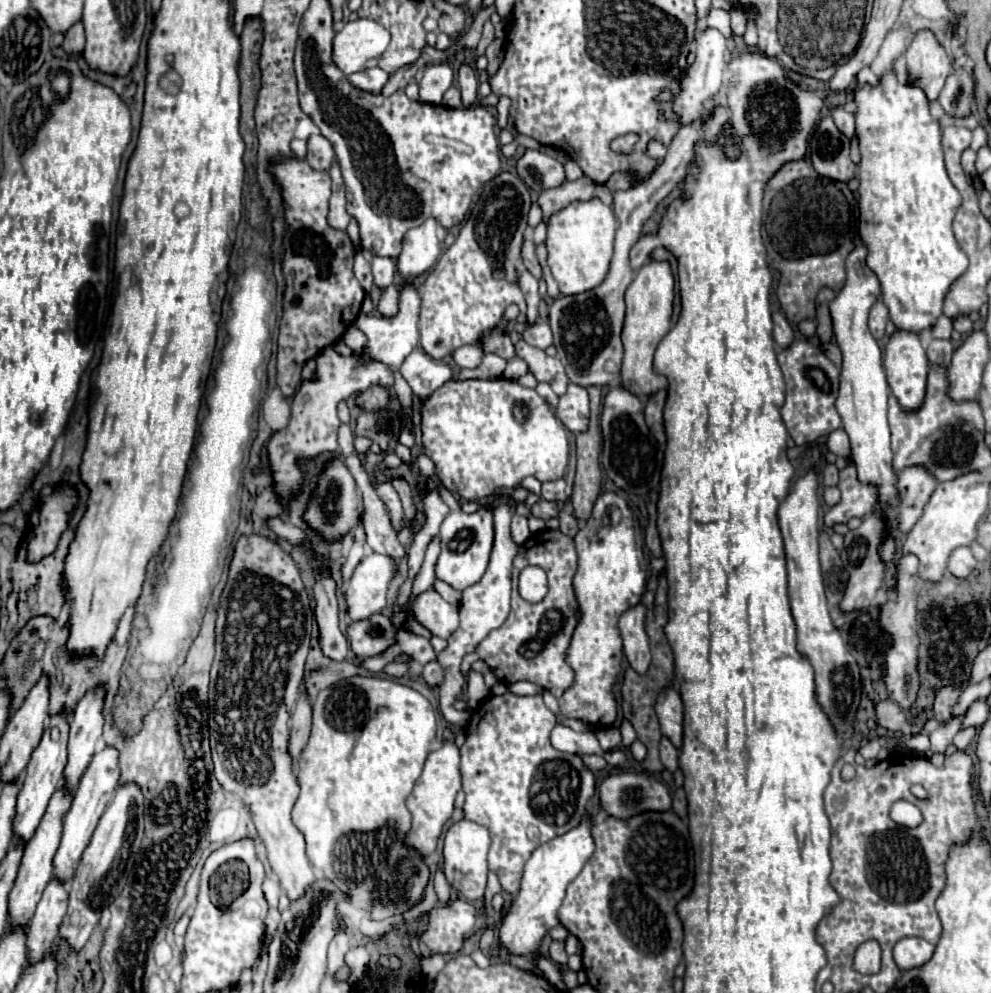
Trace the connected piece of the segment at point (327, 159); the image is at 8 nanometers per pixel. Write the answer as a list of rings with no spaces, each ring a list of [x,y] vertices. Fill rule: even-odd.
[[[312,134],[308,138],[306,162],[314,170],[328,170],[334,160],[336,160],[336,156],[334,156],[334,150],[332,150],[332,144],[322,134]]]

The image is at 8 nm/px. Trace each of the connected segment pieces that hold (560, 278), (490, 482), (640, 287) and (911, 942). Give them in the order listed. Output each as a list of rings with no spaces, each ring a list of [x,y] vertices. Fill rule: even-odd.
[[[598,198],[586,200],[586,202],[572,202],[568,208],[552,214],[548,222],[548,266],[552,270],[552,276],[564,296],[572,294],[582,294],[586,290],[596,288],[608,274],[608,266],[612,260],[612,244],[614,244],[614,234],[616,234],[616,216],[610,206],[604,206]]]
[[[448,380],[434,390],[422,404],[422,452],[436,464],[436,476],[442,484],[464,500],[484,500],[498,494],[500,488],[516,490],[520,482],[534,476],[540,482],[560,480],[568,466],[568,440],[564,424],[558,424],[544,398],[516,380]]]
[[[650,260],[644,264],[634,282],[626,290],[626,316],[622,328],[624,344],[624,362],[622,362],[622,386],[630,392],[646,398],[668,386],[666,376],[660,376],[652,370],[652,358],[658,342],[670,332],[670,316],[674,302],[674,276],[668,262]]]
[[[902,938],[894,946],[894,960],[900,970],[910,970],[926,964],[934,954],[934,946],[924,938]]]

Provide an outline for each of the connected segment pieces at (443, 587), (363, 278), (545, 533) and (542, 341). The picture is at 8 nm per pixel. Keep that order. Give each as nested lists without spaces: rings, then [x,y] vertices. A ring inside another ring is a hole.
[[[434,580],[434,590],[446,600],[446,602],[450,602],[450,604],[454,604],[454,606],[458,606],[460,604],[460,596],[462,596],[462,592],[460,590],[456,590],[456,588],[452,588],[450,584],[446,584],[446,582],[442,582],[442,580]]]
[[[358,252],[358,254],[356,254],[356,258],[354,258],[354,274],[356,274],[358,282],[362,284],[362,288],[364,288],[366,292],[370,292],[370,288],[372,288],[370,260],[368,260],[368,256],[366,256],[366,254],[362,254],[362,252]]]
[[[548,528],[532,534],[530,540],[526,544],[522,544],[518,548],[518,554],[514,556],[514,570],[512,570],[512,610],[510,610],[506,622],[500,628],[492,630],[488,634],[488,638],[484,642],[480,642],[480,646],[476,648],[476,652],[470,654],[464,660],[464,664],[462,664],[464,672],[468,672],[468,668],[470,668],[470,664],[474,660],[482,658],[482,660],[488,662],[488,666],[492,668],[492,672],[496,674],[496,678],[502,680],[504,684],[518,682],[518,680],[528,680],[528,682],[534,682],[534,684],[542,686],[544,690],[552,692],[556,698],[562,696],[562,692],[566,688],[570,688],[572,682],[574,682],[574,672],[572,672],[570,664],[566,662],[566,650],[568,650],[568,644],[572,640],[572,632],[576,630],[576,624],[580,620],[580,608],[576,604],[576,596],[572,594],[572,578],[576,574],[576,562],[578,562],[576,546],[574,546],[574,540],[570,536],[564,536],[560,530],[548,530]],[[526,566],[540,566],[546,572],[546,576],[548,576],[548,594],[540,602],[536,602],[536,604],[526,602],[518,594],[518,574]]]
[[[536,320],[532,326],[528,326],[524,330],[524,340],[530,346],[536,346],[540,350],[546,350],[552,344],[552,330],[548,326],[548,322],[544,320]]]

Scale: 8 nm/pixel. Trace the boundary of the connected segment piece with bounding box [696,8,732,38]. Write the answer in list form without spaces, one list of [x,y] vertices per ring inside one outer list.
[[[712,8],[708,18],[697,21],[696,33],[703,32],[707,28],[718,28],[718,30],[720,30],[726,38],[728,38],[728,36],[732,36],[732,30],[730,30],[729,12],[726,12],[726,10],[716,10],[716,8]]]

